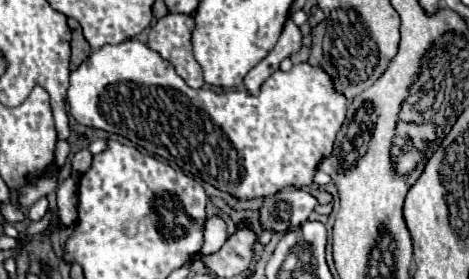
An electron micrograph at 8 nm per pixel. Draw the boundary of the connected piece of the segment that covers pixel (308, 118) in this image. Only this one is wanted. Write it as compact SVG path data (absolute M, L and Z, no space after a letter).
M136 39L102 45L98 51L92 51L90 57L70 73L66 99L78 123L126 137L134 145L240 199L270 197L284 187L310 185L316 165L330 155L338 127L342 127L346 117L344 95L338 95L332 79L310 63L300 63L288 73L276 71L266 79L258 97L246 95L246 89L216 93L212 89L188 87L184 79L176 75L172 63Z

